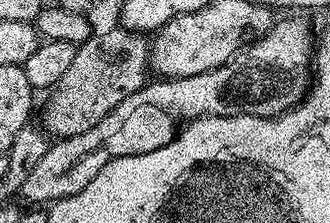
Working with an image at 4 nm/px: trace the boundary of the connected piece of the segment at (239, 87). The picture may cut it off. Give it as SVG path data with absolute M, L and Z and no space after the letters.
M277 19L275 23L273 23L272 28L265 36L260 40L255 40L253 44L245 44L243 48L240 49L238 54L234 54L234 58L230 58L226 61L222 66L218 66L214 70L206 70L206 74L194 74L190 78L178 78L177 80L165 80L163 78L157 79L155 82L157 84L153 84L153 82L148 82L144 85L144 87L140 88L134 94L130 94L130 98L126 98L126 102L118 102L118 106L114 106L114 110L110 110L110 114L106 114L106 118L102 118L102 122L98 122L98 126L90 126L90 130L85 130L83 134L74 134L70 138L66 138L65 140L57 139L55 142L49 143L48 149L46 150L46 154L42 154L42 159L36 163L34 166L34 170L30 170L30 178L26 178L26 182L22 182L22 186L20 187L20 191L18 193L19 199L29 200L29 205L32 206L44 206L47 205L49 202L55 202L57 200L65 200L66 198L70 198L74 194L78 194L78 190L82 190L84 187L92 181L94 178L94 174L98 174L98 170L102 170L102 166L106 166L113 160L114 158L122 158L123 156L137 156L138 154L146 154L150 150L158 150L162 146L166 146L171 142L171 140L175 140L178 135L178 129L183 125L185 122L191 122L194 120L200 119L201 116L281 116L283 112L289 112L290 109L296 107L297 104L300 103L301 100L304 99L305 96L308 95L308 89L310 87L310 81L313 79L314 76L314 32L311 32L308 29L308 24L304 20L280 20Z

